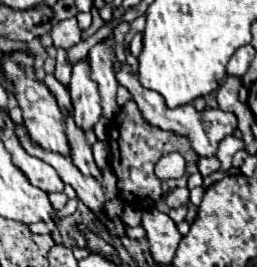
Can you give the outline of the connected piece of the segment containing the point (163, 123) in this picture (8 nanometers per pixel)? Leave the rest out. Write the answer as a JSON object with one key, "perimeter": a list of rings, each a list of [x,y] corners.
{"perimeter":[[[118,62],[114,64],[114,70],[116,70],[116,78],[122,86],[126,86],[130,90],[130,94],[134,96],[134,102],[138,104],[144,120],[152,126],[158,126],[162,130],[172,130],[180,136],[186,136],[190,138],[190,144],[192,148],[196,150],[198,156],[214,156],[216,154],[216,148],[218,148],[218,142],[230,134],[234,134],[236,130],[236,114],[232,112],[222,112],[222,110],[204,110],[204,112],[196,112],[192,104],[186,104],[186,106],[180,106],[180,108],[166,108],[162,96],[158,96],[158,92],[150,92],[146,88],[140,86],[138,78],[130,72],[128,66],[120,66]]]}

